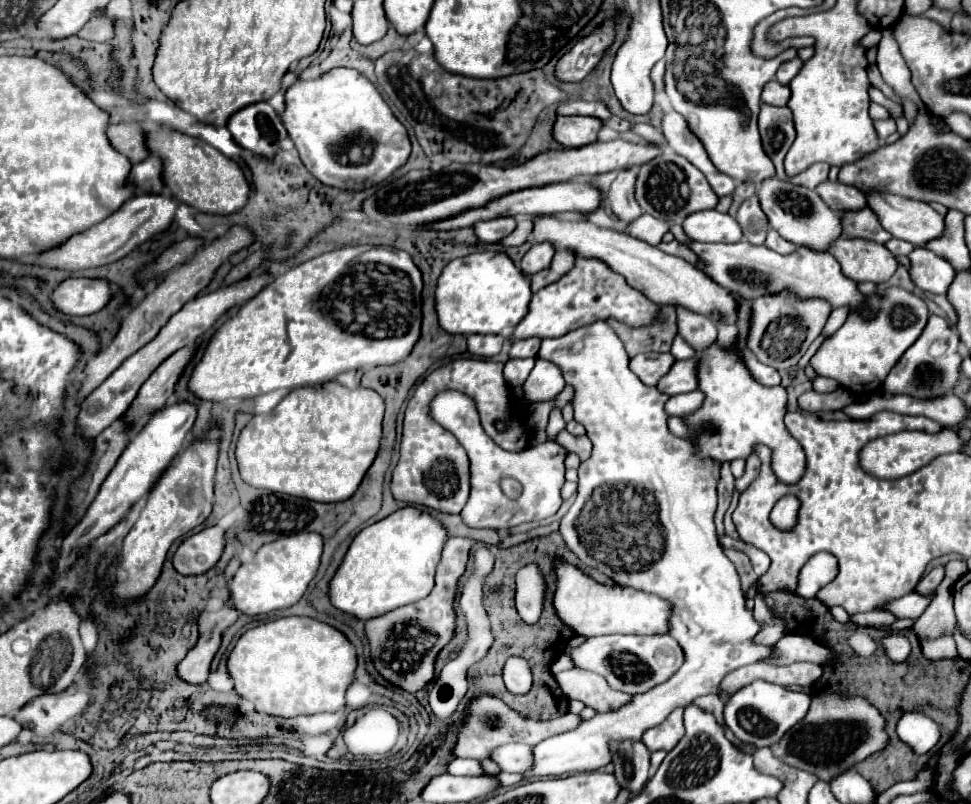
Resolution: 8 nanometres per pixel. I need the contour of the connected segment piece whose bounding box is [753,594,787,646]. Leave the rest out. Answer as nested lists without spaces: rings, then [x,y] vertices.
[[[757,594],[755,598],[755,616],[757,620],[761,620],[765,624],[765,632],[759,632],[755,636],[755,642],[767,646],[774,645],[777,640],[781,640],[785,634],[787,634],[787,628],[785,628],[785,620],[781,616],[777,616],[765,602],[765,598],[761,594]]]

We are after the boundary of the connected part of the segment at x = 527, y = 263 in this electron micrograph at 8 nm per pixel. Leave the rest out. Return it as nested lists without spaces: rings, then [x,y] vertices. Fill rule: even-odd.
[[[537,244],[537,246],[531,246],[531,250],[523,256],[521,260],[521,272],[531,278],[533,274],[549,268],[551,260],[553,260],[553,248],[549,248],[549,244]]]

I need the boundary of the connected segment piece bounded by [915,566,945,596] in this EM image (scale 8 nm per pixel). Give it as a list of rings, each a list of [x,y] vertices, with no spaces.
[[[939,566],[939,568],[935,568],[935,570],[931,570],[919,584],[917,584],[917,588],[915,588],[915,592],[919,592],[921,596],[929,596],[929,594],[933,594],[935,592],[935,588],[941,584],[941,580],[943,580],[943,566]]]

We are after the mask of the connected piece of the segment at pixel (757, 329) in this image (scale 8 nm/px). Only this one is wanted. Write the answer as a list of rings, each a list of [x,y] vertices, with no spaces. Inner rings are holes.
[[[789,290],[779,294],[765,294],[753,300],[751,332],[747,348],[757,356],[759,362],[773,366],[775,370],[789,370],[807,352],[811,342],[823,332],[823,326],[831,314],[831,304],[823,298],[799,300]]]

